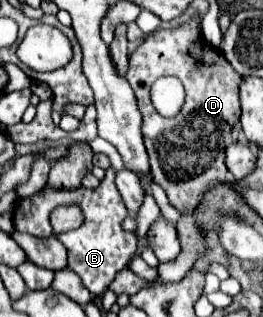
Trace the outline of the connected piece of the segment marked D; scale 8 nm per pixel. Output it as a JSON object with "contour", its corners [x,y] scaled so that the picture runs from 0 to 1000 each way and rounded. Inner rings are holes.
{"contour":[[[719,66],[673,91],[605,91],[559,110],[559,123],[490,180],[475,249],[498,262],[544,356],[544,438],[567,489],[574,558],[620,590],[650,647],[681,672],[719,678],[734,653],[772,634],[795,590],[817,590],[833,571],[871,558],[856,527],[856,432],[871,432],[886,388],[909,382],[916,237],[856,199],[856,180],[825,155],[772,136],[757,79]],[[627,237],[665,237],[703,274],[711,306],[688,375],[612,369],[574,325],[574,268]]]}

